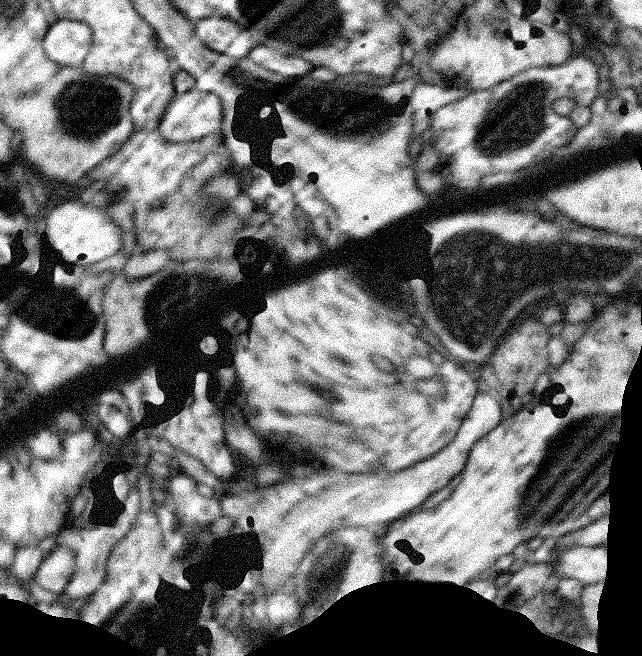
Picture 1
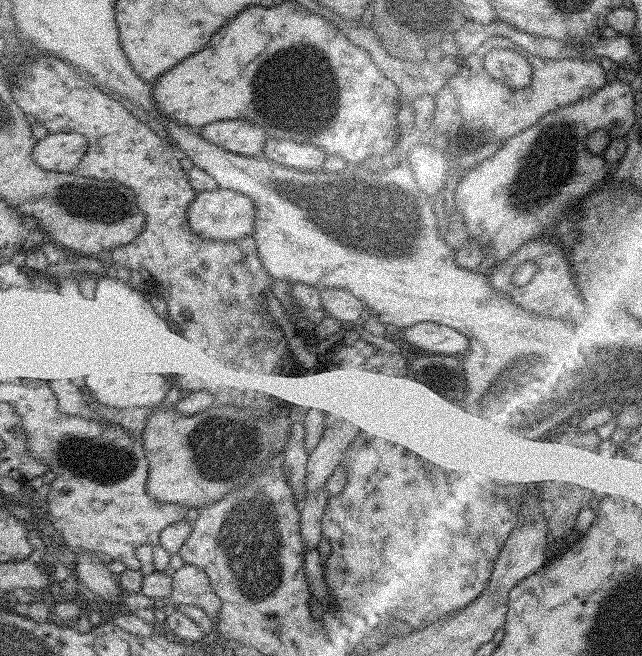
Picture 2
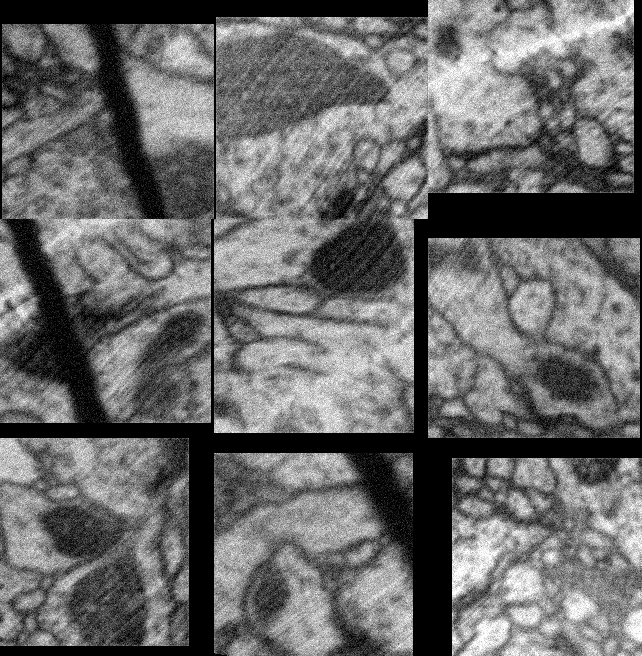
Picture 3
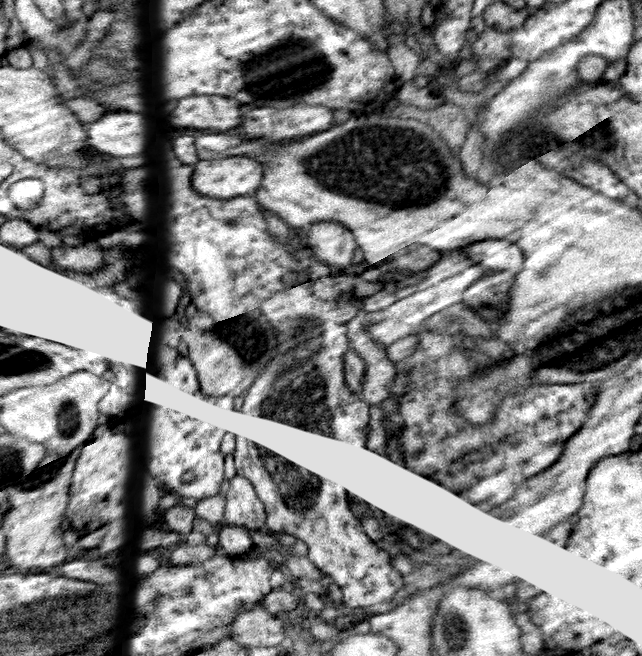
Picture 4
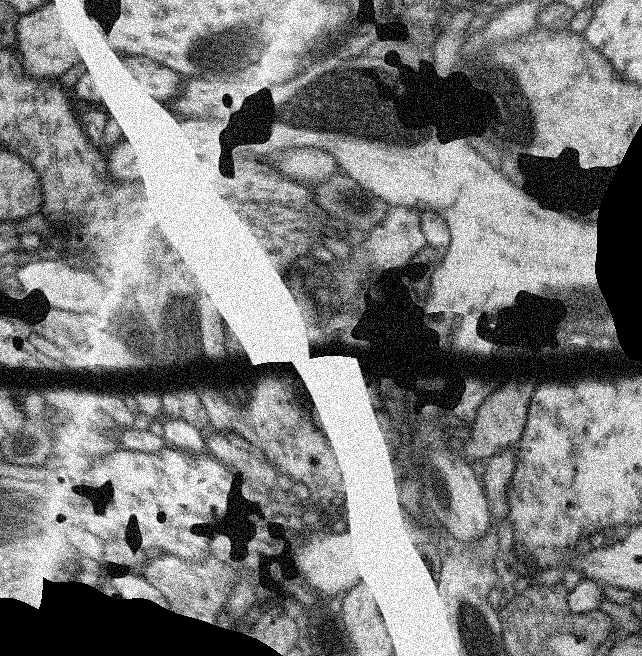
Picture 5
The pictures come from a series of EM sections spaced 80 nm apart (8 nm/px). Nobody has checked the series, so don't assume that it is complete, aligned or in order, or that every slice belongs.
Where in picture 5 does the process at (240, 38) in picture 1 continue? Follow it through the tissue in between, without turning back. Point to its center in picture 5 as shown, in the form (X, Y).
(144, 80)

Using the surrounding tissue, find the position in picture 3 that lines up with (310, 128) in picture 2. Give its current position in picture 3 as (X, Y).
(380, 289)

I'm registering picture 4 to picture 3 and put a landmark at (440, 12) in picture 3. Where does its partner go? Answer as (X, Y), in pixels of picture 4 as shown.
(57, 398)

